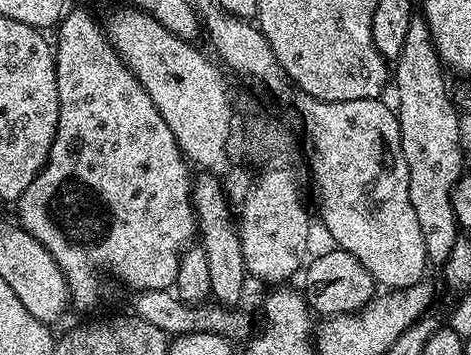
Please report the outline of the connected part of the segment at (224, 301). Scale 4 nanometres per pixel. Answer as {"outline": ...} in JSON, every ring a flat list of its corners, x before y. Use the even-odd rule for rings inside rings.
{"outline":[[200,173,191,184,191,206,195,209,198,237,203,237,201,245,205,260,209,260,211,298,218,305,235,308,243,298,243,285,249,282,249,275,241,252,237,222,233,217,233,210,231,214,230,204,227,203,227,194,219,182,222,181,214,174]]}

